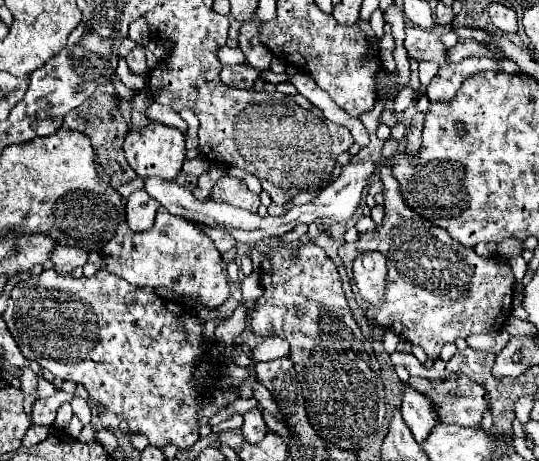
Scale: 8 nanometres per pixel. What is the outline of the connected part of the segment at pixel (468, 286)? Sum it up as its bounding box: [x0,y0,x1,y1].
[338,165,516,361]

